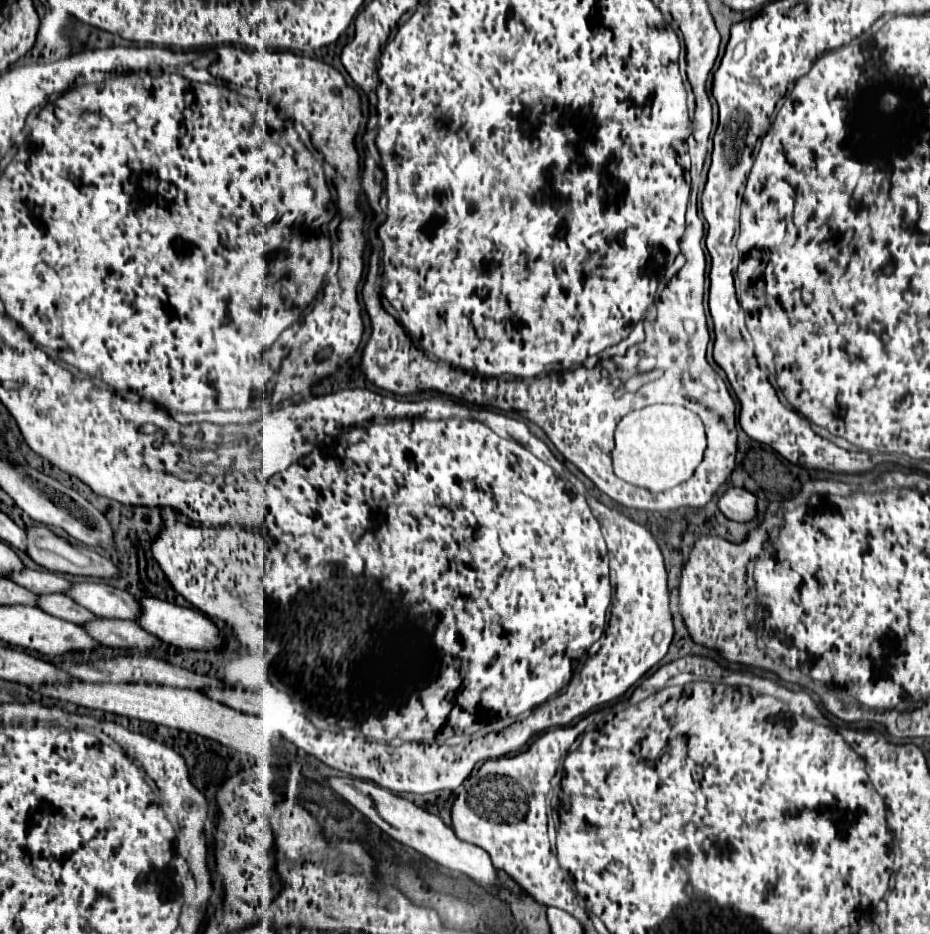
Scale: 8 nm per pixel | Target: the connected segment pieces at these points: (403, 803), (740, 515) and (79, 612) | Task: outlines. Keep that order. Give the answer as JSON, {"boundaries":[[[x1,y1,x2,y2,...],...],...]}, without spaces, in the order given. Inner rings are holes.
{"boundaries":[[[332,776,332,778,328,778,328,784,338,796,342,796,348,804,352,804,358,812,362,812,370,822,374,822,380,830,390,834,394,840,414,848,416,852,428,856,430,860,442,864,448,870,464,872,470,878,484,882,484,884,500,884,496,878,496,870,492,868,490,856,482,848,460,840,450,826,446,826,438,816,430,814,428,810,424,810,424,808,416,806,414,802,410,802,386,788,380,788,378,784,372,784,372,782]],[[728,488,722,498,718,498,718,508,722,514,736,522,752,522,758,518,756,496,744,488]],[[64,594,40,596,38,606,52,616,58,616,66,622,74,622,80,626,82,626,82,622,90,622,90,618,96,618,90,610,86,610,84,606,78,606,72,598,66,598]]]}

